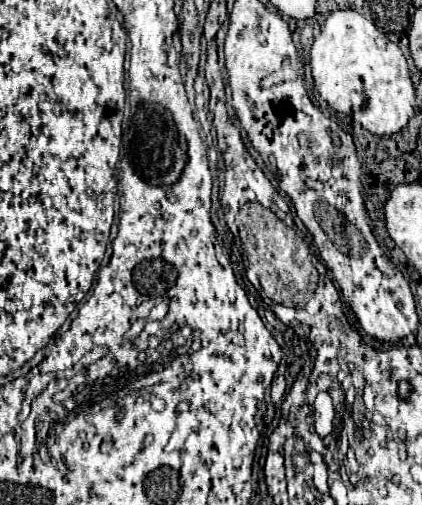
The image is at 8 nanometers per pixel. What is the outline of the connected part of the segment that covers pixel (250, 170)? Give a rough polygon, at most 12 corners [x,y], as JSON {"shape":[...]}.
{"shape":[[222,81],[210,97],[226,163],[226,223],[246,201],[280,219],[288,203],[264,177],[228,117]]}

